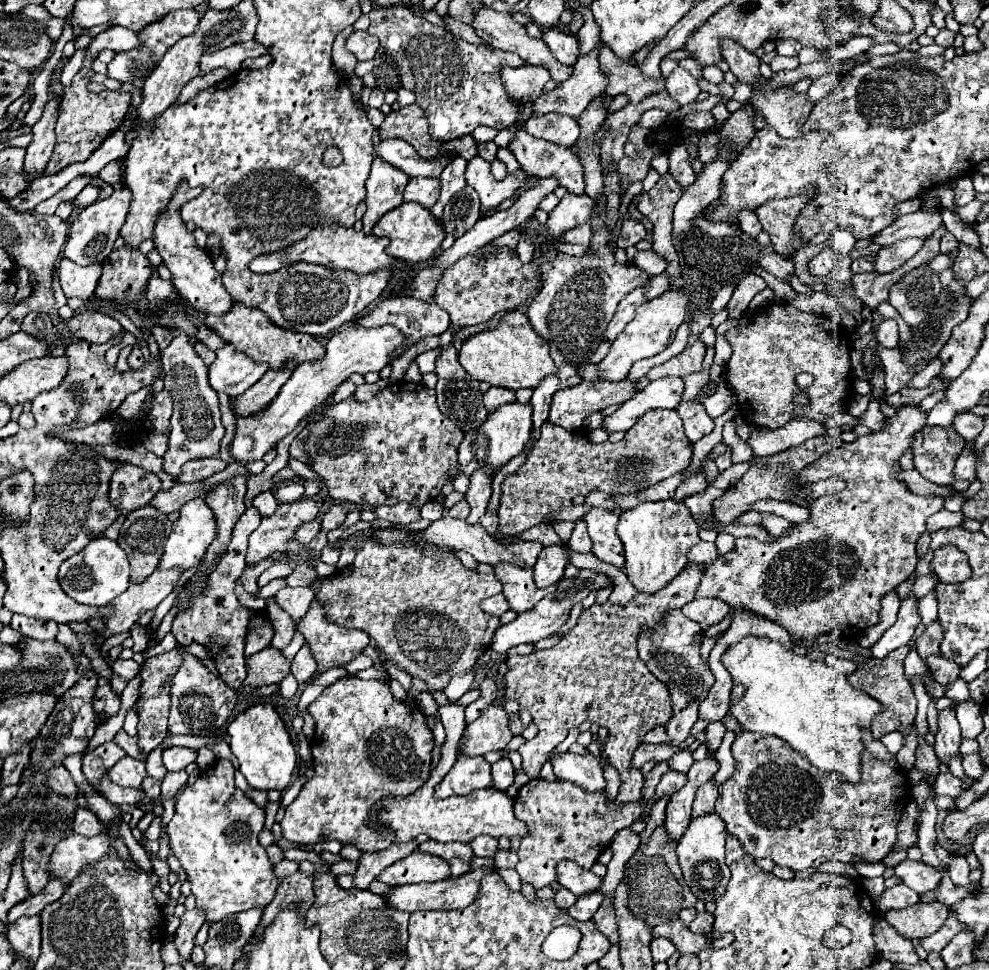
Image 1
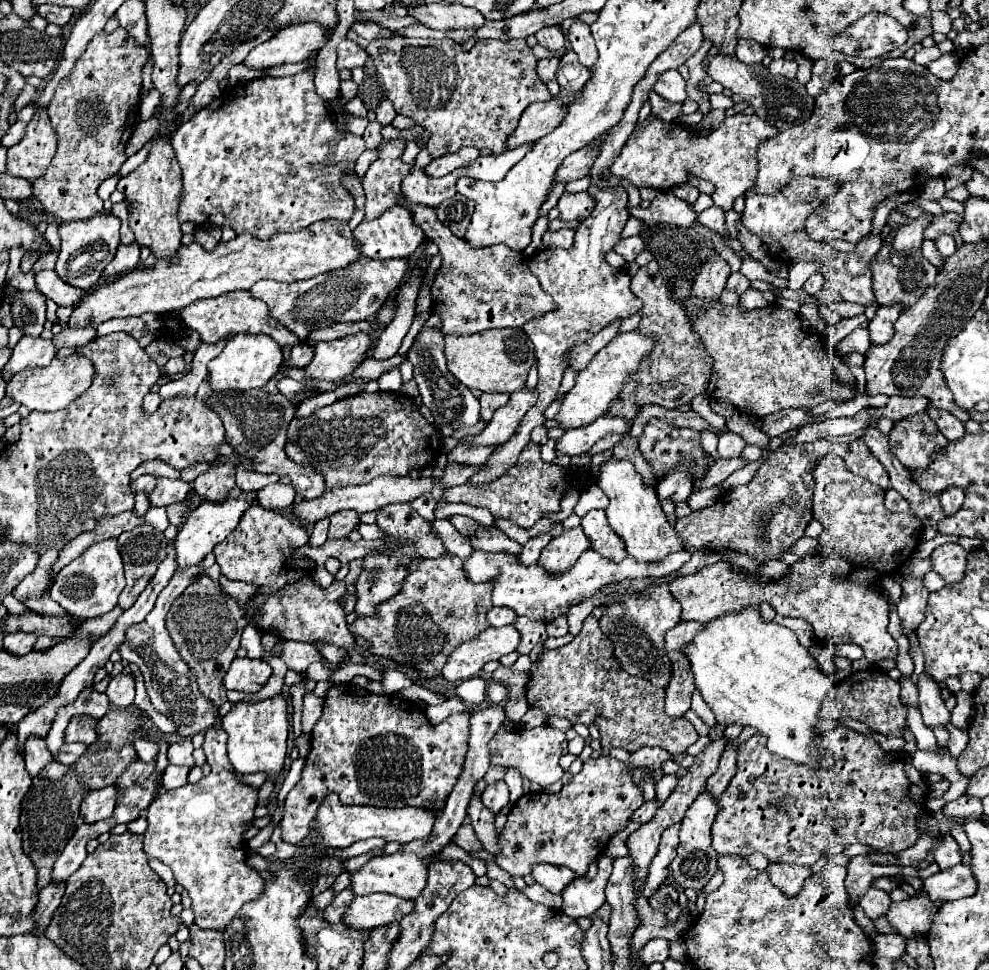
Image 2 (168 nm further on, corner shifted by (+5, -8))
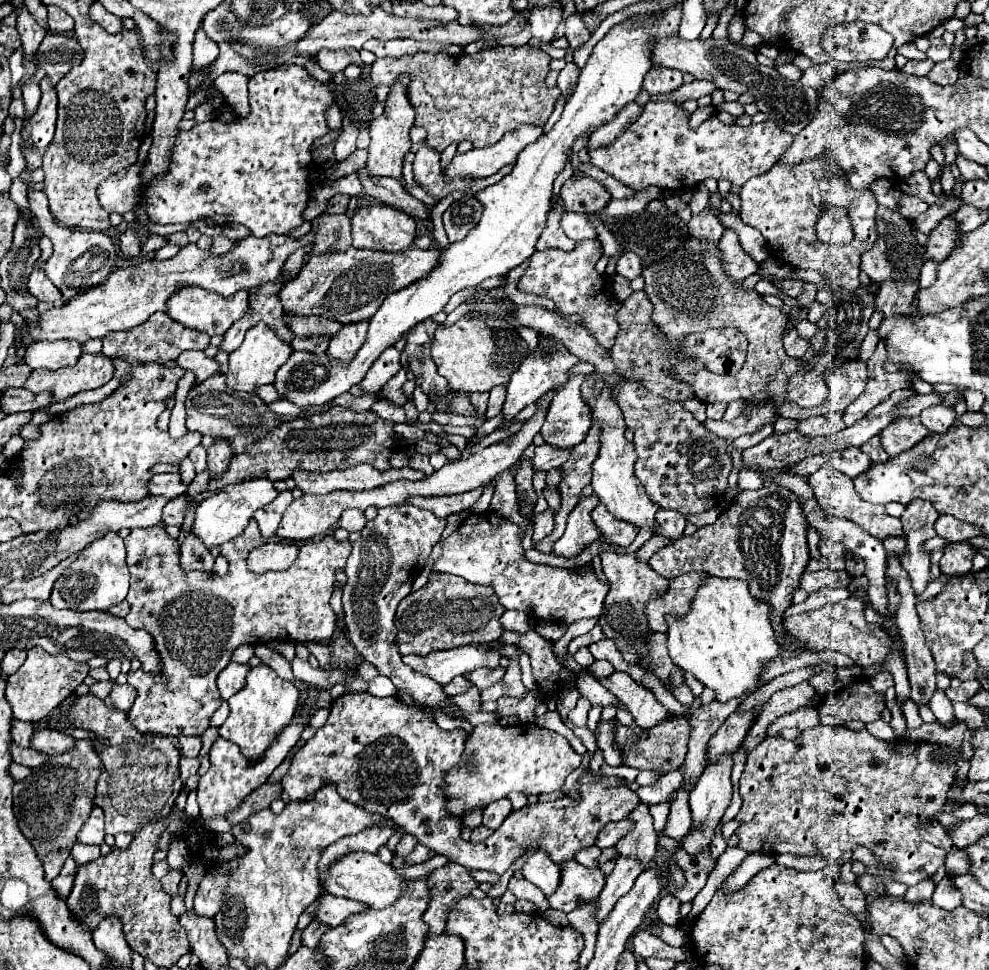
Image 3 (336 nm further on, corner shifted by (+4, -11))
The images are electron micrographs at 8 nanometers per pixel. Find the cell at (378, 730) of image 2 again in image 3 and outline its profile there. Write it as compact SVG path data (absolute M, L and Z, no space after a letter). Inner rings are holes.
M369 692L342 694L332 704L328 722L294 756L280 784L290 798L302 800L322 788L322 784L332 782L344 800L392 820L420 844L436 850L436 854L446 854L470 870L488 870L498 876L504 874L524 850L532 850L536 844L538 848L546 848L556 864L574 860L578 850L594 846L604 824L624 820L634 810L634 804L640 802L626 786L604 788L602 776L596 778L586 770L580 778L580 802L572 802L564 796L556 802L528 804L510 812L500 828L482 843L466 842L460 836L460 820L450 820L450 816L442 812L442 776L458 762L464 742L464 732L442 730L428 712L406 706L396 696L376 698Z

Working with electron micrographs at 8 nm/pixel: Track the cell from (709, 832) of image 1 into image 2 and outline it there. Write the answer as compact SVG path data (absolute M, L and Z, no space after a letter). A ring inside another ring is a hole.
M701 793L683 817L681 831L679 831L677 857L671 861L673 879L677 881L681 889L701 891L711 881L711 877L717 873L717 853L711 847L711 825L715 821L715 813L717 813L717 801L709 799L707 793Z

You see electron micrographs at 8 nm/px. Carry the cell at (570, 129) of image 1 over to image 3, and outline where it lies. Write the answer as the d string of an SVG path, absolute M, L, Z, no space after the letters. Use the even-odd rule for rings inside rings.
M422 144L420 150L416 152L414 180L428 194L432 194L436 198L444 198L444 196L452 194L454 190L466 190L472 184L472 180L452 180L450 184L446 184L446 180L442 180L442 172L440 172L440 154L438 154L438 150L430 148L428 144Z

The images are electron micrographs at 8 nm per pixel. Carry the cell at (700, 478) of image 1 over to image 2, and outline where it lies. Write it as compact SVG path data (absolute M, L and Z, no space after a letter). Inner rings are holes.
M735 457L735 459L717 459L715 463L709 465L709 469L705 469L705 473L701 477L697 477L693 481L693 491L721 485L733 471L741 469L743 465L745 465L745 461L741 457Z

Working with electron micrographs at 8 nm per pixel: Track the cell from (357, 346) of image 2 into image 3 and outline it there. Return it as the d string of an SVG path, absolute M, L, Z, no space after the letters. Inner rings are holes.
M360 320L354 324L344 324L336 336L332 336L330 340L330 356L338 358L338 360L348 360L350 356L354 356L354 352L358 352L358 348L362 346L362 340L366 340L366 332L368 332L368 320Z

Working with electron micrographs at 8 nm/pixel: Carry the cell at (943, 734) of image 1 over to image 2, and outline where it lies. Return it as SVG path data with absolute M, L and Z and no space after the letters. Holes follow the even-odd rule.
M925 675L919 677L919 711L929 729L947 727L951 721L951 713L945 707L945 701L941 699L939 691L941 687L933 679Z

